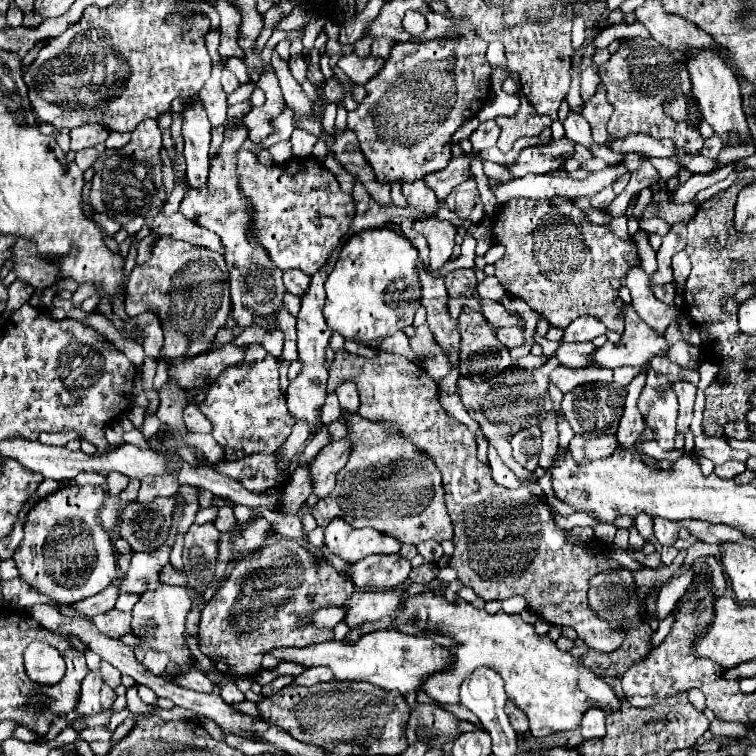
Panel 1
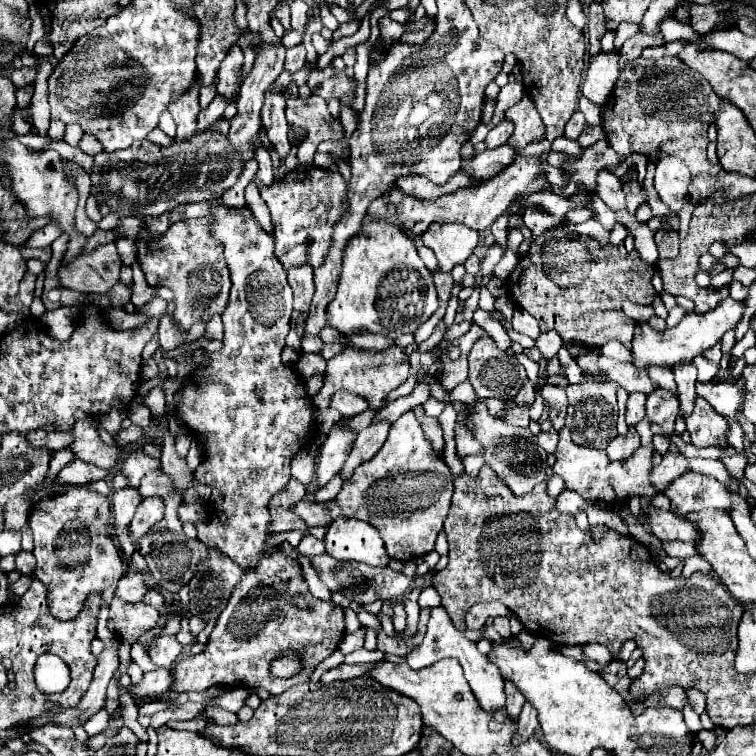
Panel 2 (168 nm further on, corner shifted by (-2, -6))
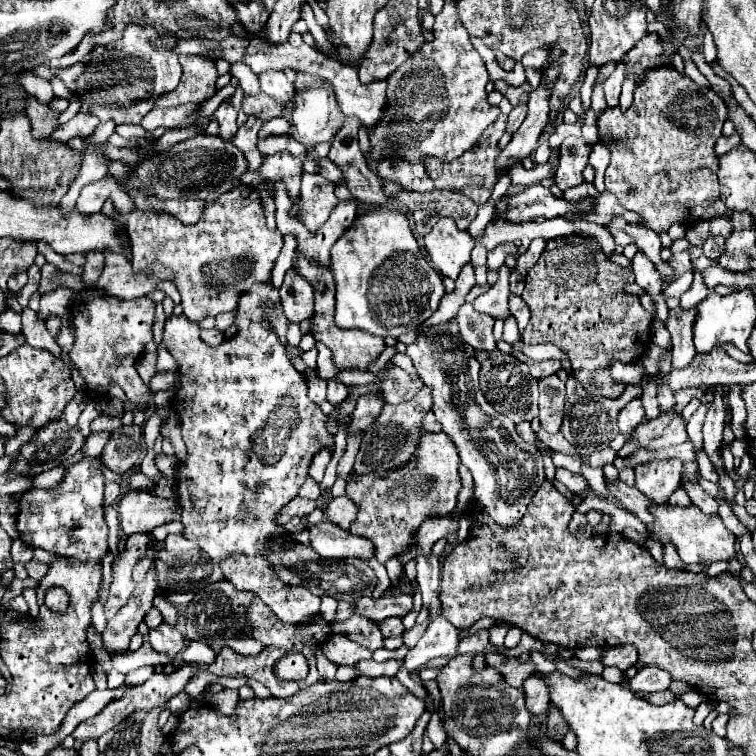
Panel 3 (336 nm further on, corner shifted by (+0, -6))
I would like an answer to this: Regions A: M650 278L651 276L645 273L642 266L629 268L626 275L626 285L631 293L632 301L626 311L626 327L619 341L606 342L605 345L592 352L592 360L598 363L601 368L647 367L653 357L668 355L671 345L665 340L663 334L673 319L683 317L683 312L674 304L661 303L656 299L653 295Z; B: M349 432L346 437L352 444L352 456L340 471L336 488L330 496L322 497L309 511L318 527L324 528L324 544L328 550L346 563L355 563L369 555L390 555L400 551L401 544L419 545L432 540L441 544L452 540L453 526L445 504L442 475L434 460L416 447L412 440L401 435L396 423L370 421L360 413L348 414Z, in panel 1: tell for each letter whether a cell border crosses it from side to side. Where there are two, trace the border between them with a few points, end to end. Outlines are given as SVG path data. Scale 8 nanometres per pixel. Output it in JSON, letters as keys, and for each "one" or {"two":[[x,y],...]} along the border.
{"A":{"two":[[631,304],[632,308],[650,326],[662,334]]},"B":{"two":[[324,528],[335,516],[340,516],[350,525],[370,526],[401,543]]}}

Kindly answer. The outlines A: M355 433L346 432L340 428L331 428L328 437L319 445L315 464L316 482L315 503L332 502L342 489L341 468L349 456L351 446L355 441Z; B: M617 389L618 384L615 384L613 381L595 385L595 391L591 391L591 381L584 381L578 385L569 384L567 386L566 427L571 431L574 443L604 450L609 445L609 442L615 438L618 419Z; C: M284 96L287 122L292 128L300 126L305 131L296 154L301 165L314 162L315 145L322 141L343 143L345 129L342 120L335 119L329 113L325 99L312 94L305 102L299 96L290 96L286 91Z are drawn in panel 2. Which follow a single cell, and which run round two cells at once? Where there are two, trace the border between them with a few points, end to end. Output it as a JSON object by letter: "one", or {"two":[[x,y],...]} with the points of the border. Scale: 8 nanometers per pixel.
{"A":{"two":[[339,473],[323,487],[316,490]]},"B":"one","C":"one"}

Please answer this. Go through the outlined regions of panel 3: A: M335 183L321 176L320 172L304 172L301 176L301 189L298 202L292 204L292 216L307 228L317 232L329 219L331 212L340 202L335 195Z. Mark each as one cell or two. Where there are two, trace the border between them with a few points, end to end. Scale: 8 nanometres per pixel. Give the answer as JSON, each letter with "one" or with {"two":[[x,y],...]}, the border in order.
{"A":"one"}

